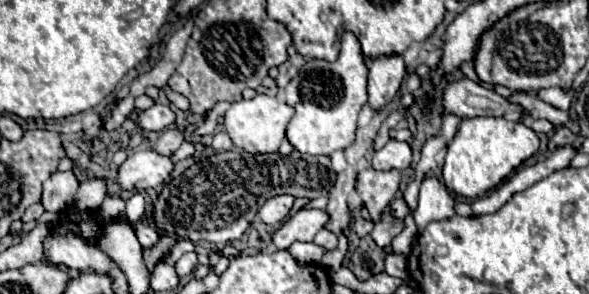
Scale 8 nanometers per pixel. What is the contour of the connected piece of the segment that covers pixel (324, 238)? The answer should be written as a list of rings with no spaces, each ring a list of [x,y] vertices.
[[[322,228],[322,230],[316,234],[314,242],[316,242],[318,246],[324,246],[326,250],[332,250],[332,248],[338,244],[338,238],[336,238],[336,234],[334,234],[334,232],[330,232],[330,230]]]

